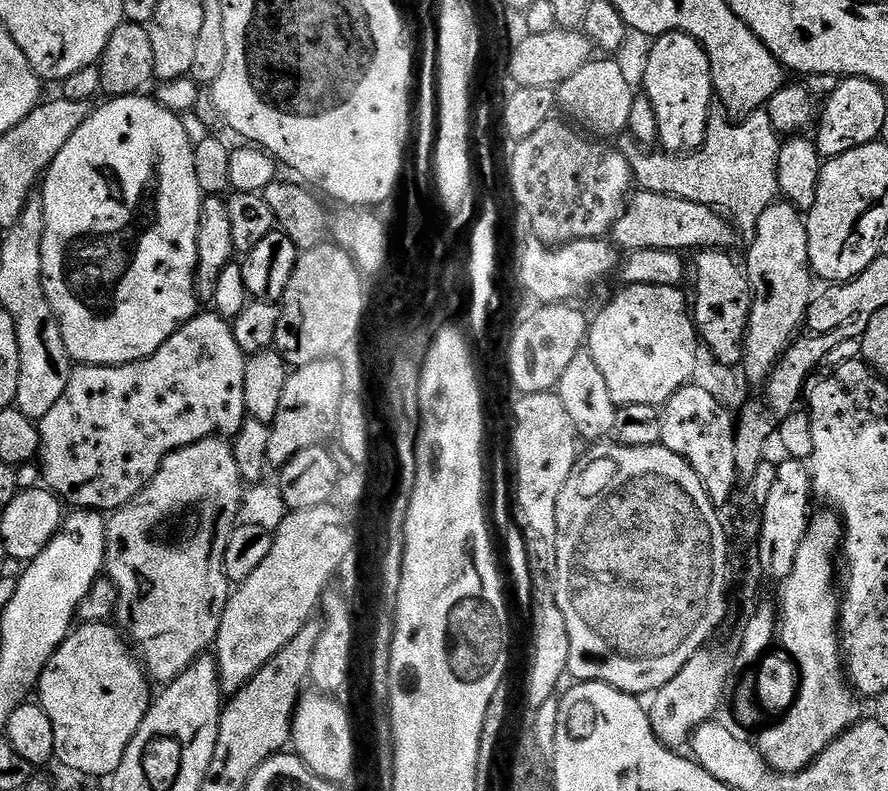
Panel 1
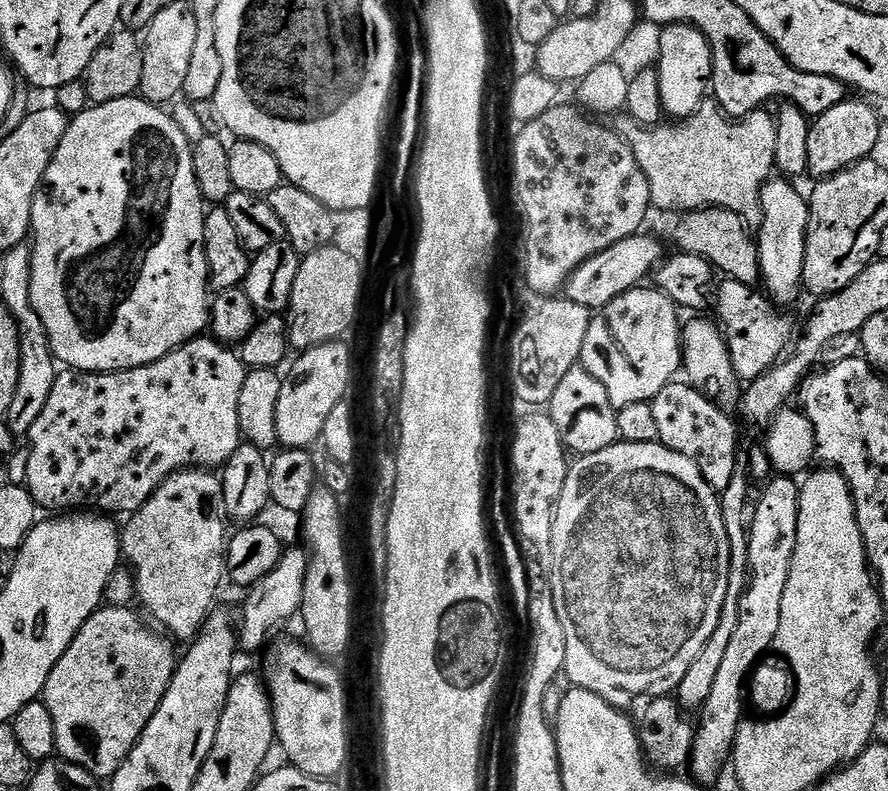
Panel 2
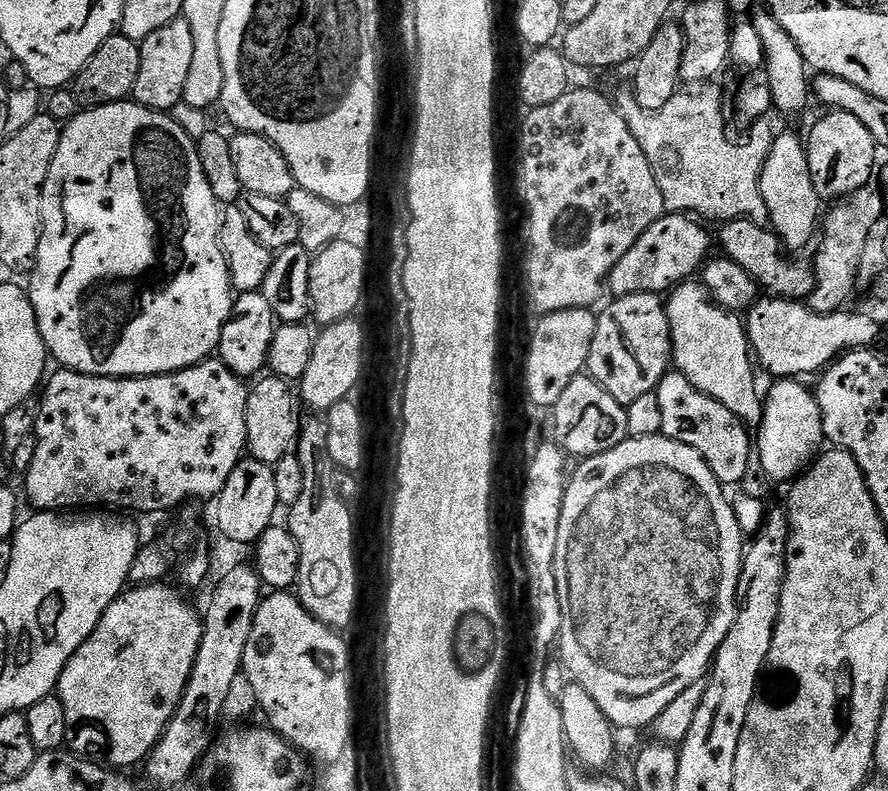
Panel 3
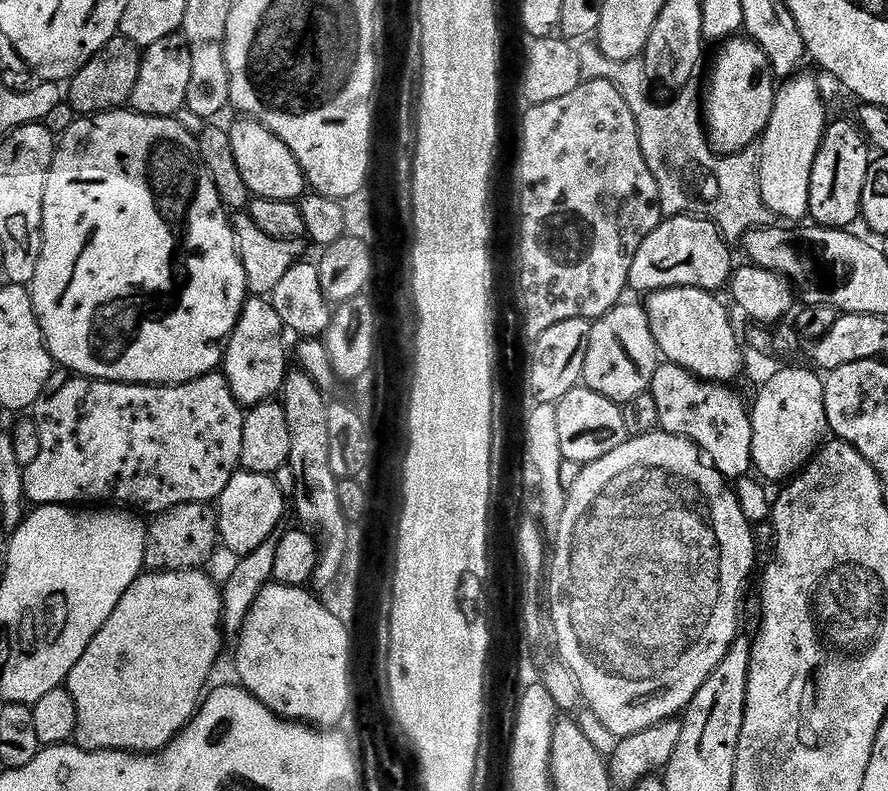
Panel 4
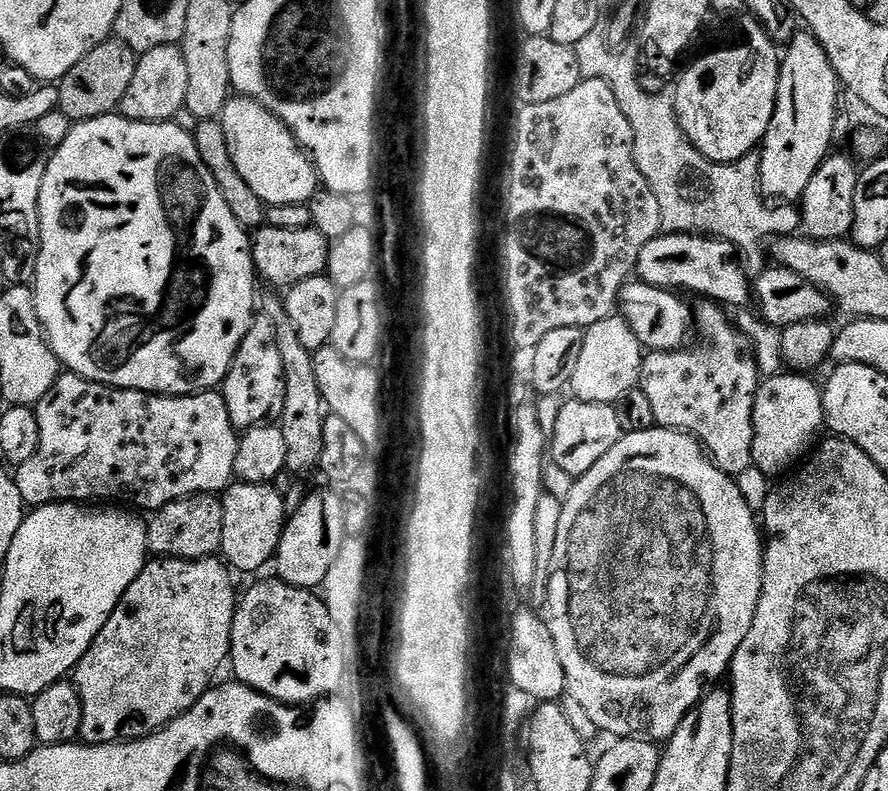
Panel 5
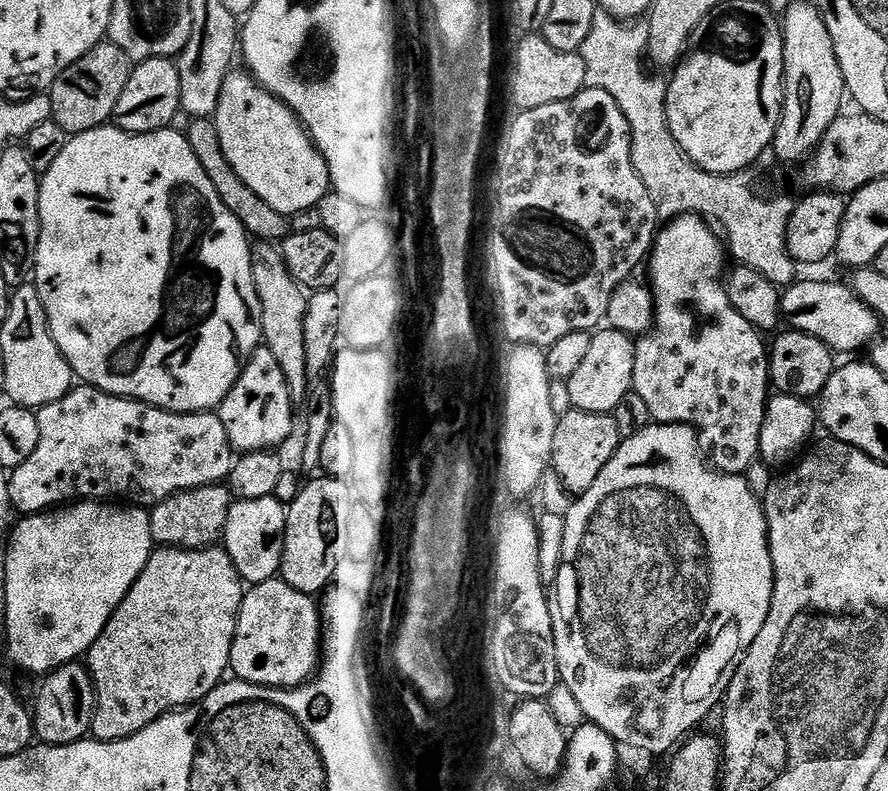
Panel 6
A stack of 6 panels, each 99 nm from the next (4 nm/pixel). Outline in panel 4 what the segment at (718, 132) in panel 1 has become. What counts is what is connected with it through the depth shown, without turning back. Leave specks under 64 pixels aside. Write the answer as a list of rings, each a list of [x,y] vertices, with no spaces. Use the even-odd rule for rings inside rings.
[[[595,42],[581,43],[578,51],[584,80],[610,82],[626,98],[626,106],[630,106],[630,114],[634,114],[634,122],[638,126],[638,142],[642,142],[642,154],[646,158],[646,166],[650,166],[650,174],[654,174],[654,182],[658,182],[660,210],[665,217],[698,216],[701,220],[709,220],[729,242],[743,241],[744,235],[752,229],[766,228],[773,223],[773,214],[760,197],[757,157],[748,150],[734,156],[721,156],[708,143],[706,120],[702,115],[701,93],[699,96],[694,87],[687,86],[677,91],[674,96],[676,100],[670,101],[669,104],[655,104],[648,97],[649,85],[645,83],[643,63],[636,60],[628,60],[624,63],[611,61]]]

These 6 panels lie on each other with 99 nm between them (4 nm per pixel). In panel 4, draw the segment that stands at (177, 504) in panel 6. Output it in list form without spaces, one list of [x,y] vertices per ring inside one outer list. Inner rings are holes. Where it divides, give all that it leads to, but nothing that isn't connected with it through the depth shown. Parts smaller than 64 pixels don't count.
[[[183,504],[182,506],[174,506],[170,510],[153,515],[150,523],[147,525],[148,537],[146,538],[146,550],[144,551],[144,567],[149,573],[154,572],[191,572],[200,570],[205,567],[204,563],[211,558],[216,552],[216,544],[218,548],[218,512],[212,504]]]

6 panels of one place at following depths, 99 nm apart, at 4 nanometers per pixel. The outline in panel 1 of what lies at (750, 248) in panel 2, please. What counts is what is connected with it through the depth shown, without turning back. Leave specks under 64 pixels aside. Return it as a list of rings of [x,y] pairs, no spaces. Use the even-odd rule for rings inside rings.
[[[637,191],[629,199],[627,210],[611,230],[610,240],[617,249],[625,253],[647,248],[679,253],[683,253],[684,248],[728,250],[731,249],[731,244],[738,240],[738,233],[730,223],[729,217],[721,214],[712,205],[690,202],[686,198],[668,196],[664,192],[643,191]]]

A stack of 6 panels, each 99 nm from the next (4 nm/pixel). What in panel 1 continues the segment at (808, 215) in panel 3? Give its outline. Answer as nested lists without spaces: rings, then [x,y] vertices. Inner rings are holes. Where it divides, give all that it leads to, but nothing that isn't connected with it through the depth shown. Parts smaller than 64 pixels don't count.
[[[774,202],[758,218],[756,235],[751,237],[748,248],[746,275],[752,287],[752,309],[748,319],[748,332],[744,335],[744,359],[742,369],[752,380],[763,382],[772,372],[772,367],[780,361],[780,355],[787,350],[794,337],[801,331],[808,315],[808,306],[814,299],[812,282],[814,275],[808,262],[807,226],[800,209],[787,202]]]

